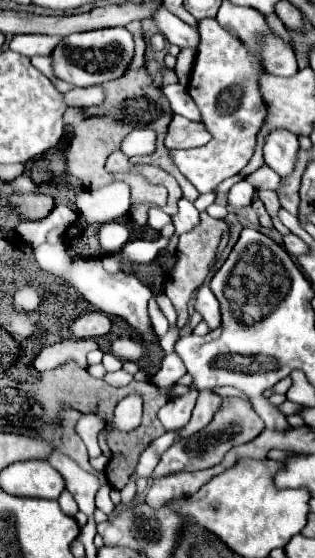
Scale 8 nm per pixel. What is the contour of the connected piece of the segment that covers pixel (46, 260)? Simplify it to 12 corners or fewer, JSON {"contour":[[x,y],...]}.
{"contour":[[63,244],[33,250],[37,264],[73,284],[105,314],[139,334],[151,290],[101,260],[71,260]]}

